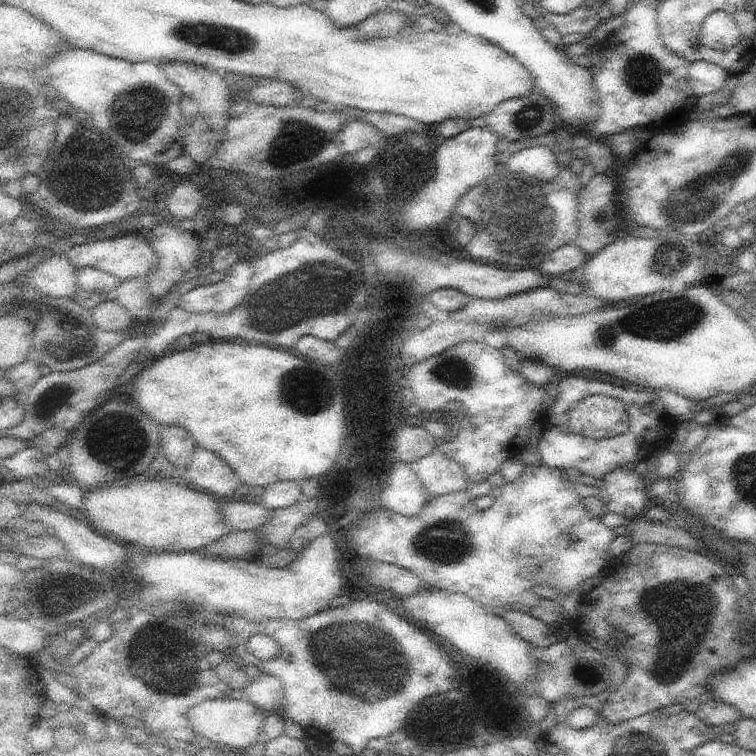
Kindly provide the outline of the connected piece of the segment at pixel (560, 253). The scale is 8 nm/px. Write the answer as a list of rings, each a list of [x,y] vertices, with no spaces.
[[[569,242],[546,257],[539,270],[551,278],[578,274],[587,261],[587,254],[575,243]]]

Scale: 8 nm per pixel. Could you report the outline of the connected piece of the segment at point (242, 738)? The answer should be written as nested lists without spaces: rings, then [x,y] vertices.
[[[224,695],[193,706],[187,714],[187,719],[196,737],[204,736],[214,744],[232,746],[241,752],[244,748],[256,744],[265,721],[266,714],[263,714],[263,711],[249,699],[232,699]]]

